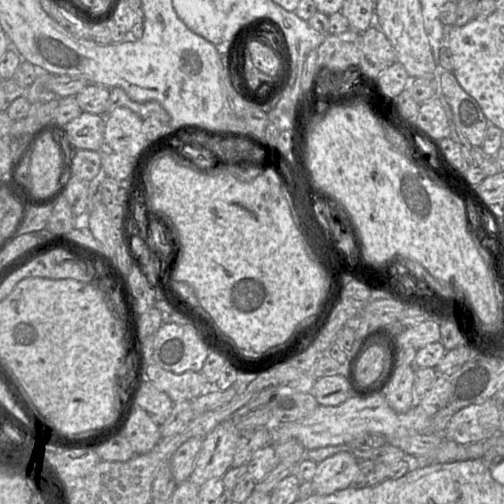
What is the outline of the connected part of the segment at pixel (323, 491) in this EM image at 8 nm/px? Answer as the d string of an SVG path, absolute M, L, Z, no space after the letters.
M335 453L317 463L311 480L314 494L328 495L344 490L359 472L359 460L352 453Z

